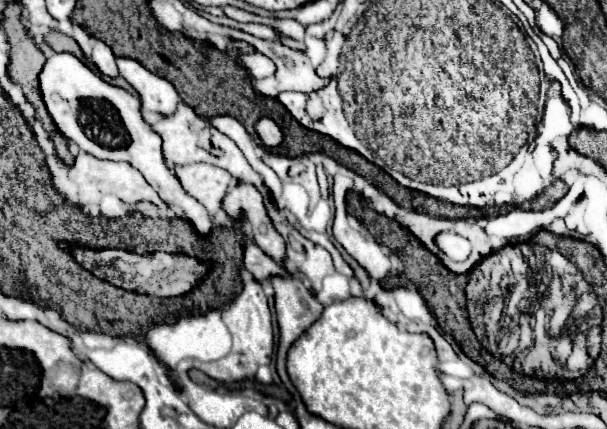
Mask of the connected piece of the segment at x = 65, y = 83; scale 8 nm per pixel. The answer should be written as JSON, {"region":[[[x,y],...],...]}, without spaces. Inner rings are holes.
{"region":[[[54,54],[46,60],[40,72],[40,94],[52,116],[54,126],[62,136],[76,142],[84,152],[102,158],[102,160],[122,160],[138,168],[148,184],[160,194],[160,198],[170,206],[176,218],[182,218],[194,226],[200,236],[208,236],[214,230],[214,222],[208,210],[188,196],[180,186],[178,178],[170,174],[162,158],[162,140],[152,128],[144,122],[140,114],[138,96],[128,94],[122,88],[116,88],[102,80],[102,76],[86,66],[72,54]]]}

